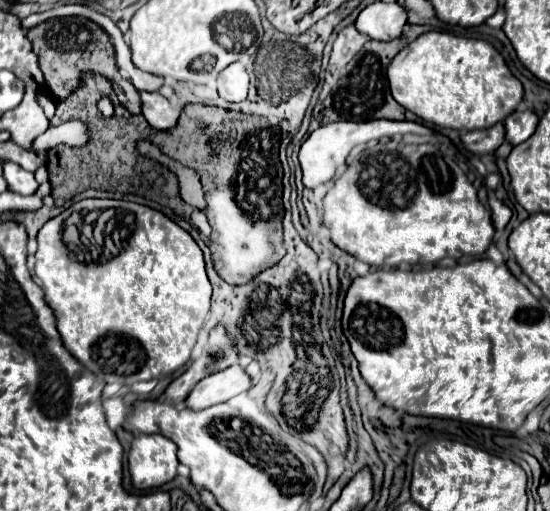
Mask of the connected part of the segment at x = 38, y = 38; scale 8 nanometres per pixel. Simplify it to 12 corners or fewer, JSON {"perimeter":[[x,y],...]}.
{"perimeter":[[81,16],[27,32],[59,100],[85,72],[109,78],[119,102],[141,112],[139,90],[119,74],[109,34]]}

